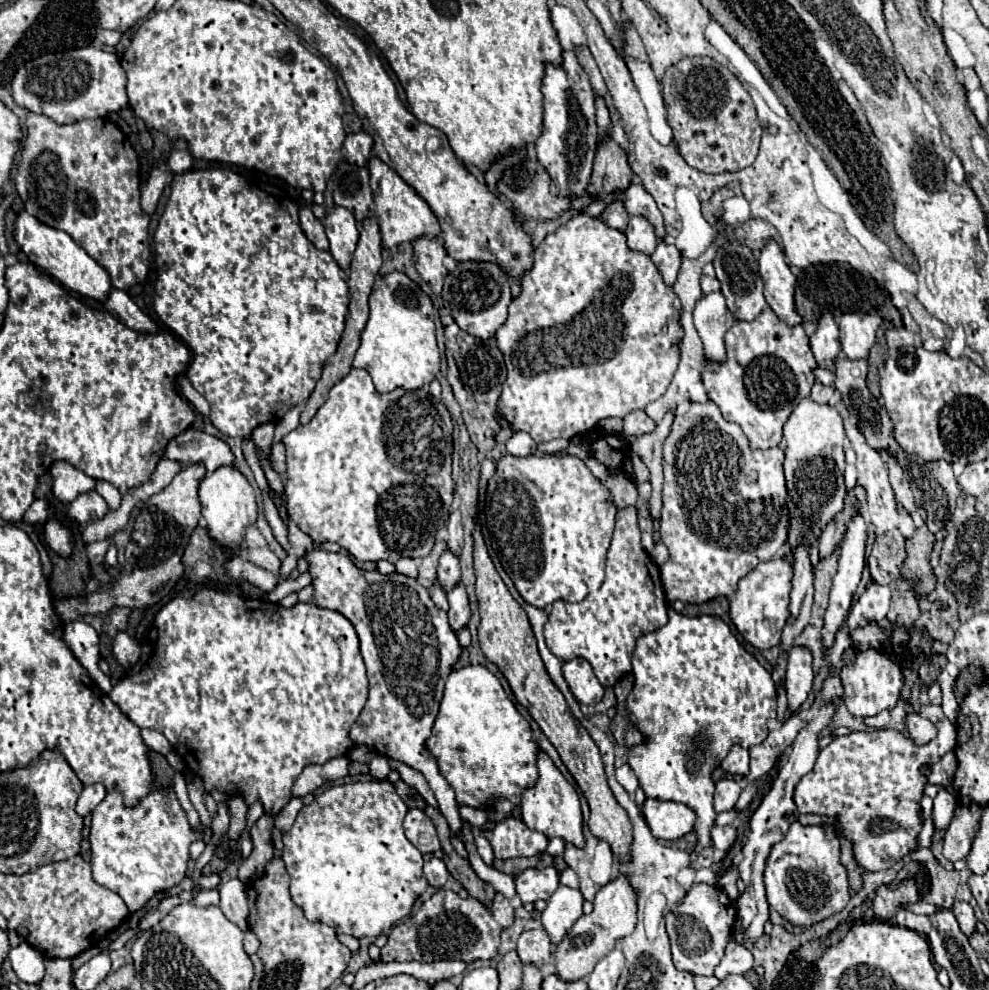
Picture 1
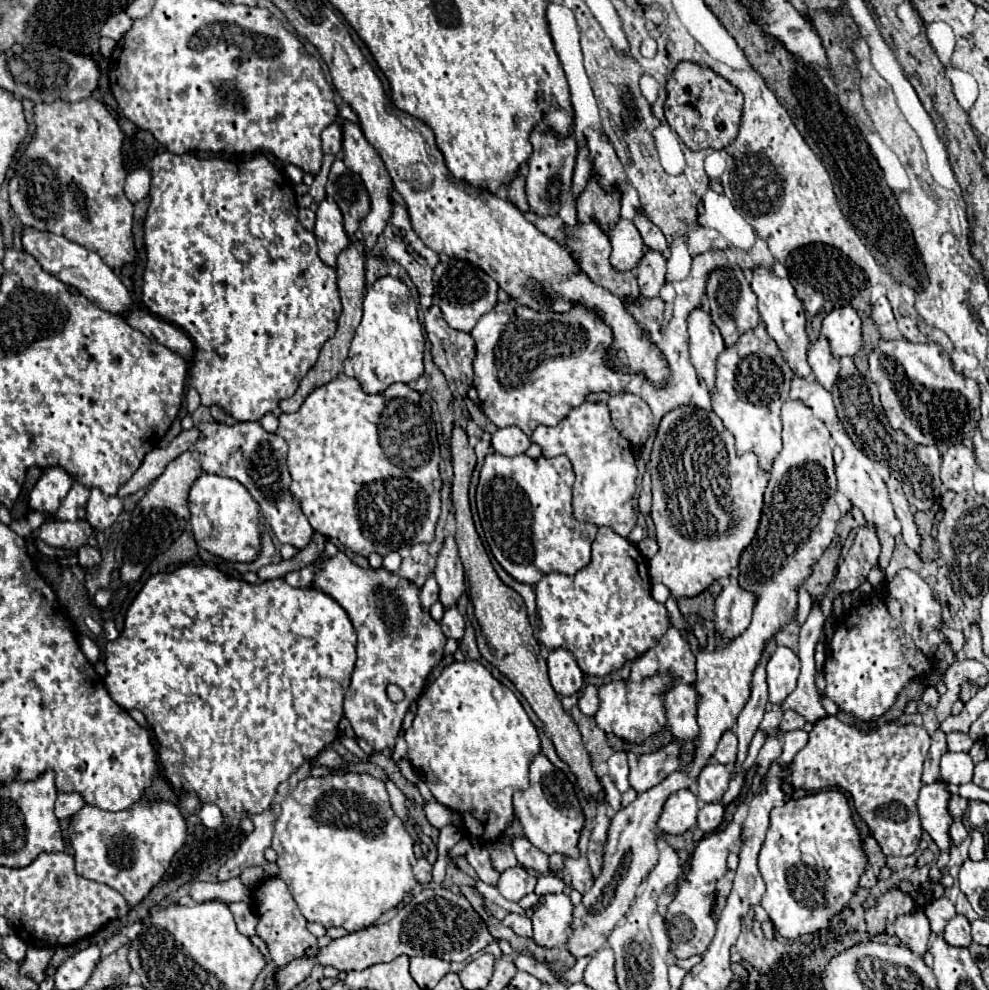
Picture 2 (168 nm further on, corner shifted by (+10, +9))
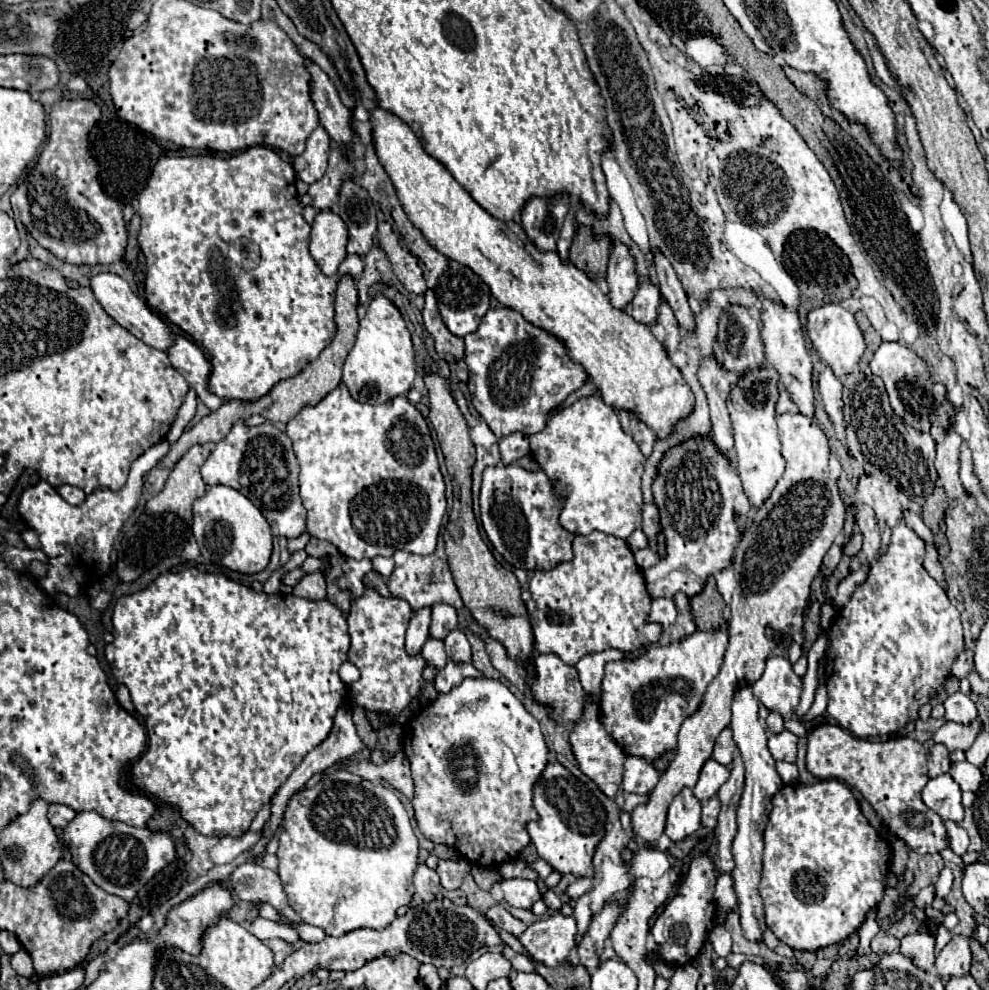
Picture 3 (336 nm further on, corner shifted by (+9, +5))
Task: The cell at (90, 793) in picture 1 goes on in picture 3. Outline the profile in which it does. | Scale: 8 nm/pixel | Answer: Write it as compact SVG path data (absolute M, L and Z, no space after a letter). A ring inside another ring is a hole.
M49 805L47 817L49 817L49 823L53 827L65 827L75 817L75 811L71 807L65 807L65 805Z

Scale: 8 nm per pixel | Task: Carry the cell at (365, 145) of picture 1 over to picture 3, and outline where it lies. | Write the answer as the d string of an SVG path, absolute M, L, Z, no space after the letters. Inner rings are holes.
M319 125L307 139L307 147L301 155L295 157L293 161L293 169L297 173L297 177L301 181L305 181L307 185L315 183L317 179L323 177L323 173L327 171L327 157L329 157L329 135L327 131Z

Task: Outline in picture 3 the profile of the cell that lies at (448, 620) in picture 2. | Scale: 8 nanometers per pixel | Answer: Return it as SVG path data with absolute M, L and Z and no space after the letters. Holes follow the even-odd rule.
M455 629L445 637L445 651L451 661L471 663L471 645L461 629Z

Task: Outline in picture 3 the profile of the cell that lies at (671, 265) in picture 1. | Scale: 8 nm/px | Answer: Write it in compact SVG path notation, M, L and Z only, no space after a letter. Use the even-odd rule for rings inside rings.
M641 279L641 285L635 293L635 299L633 299L633 309L631 309L631 317L637 321L637 323L643 323L643 325L653 325L655 319L657 319L657 307L661 303L661 297L659 297L659 291L657 287L653 287L653 283L649 283L649 279Z

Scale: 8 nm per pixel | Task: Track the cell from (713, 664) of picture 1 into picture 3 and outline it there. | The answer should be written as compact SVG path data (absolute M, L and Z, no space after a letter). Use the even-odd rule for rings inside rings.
M627 757L623 785L621 785L625 793L647 795L657 785L657 779L659 779L659 771L655 771L651 763L647 763L641 757Z

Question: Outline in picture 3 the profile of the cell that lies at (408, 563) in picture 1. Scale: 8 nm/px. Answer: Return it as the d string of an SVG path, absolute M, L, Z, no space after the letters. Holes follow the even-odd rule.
M375 557L375 559L373 559L373 569L375 569L383 579L387 579L387 577L393 573L395 563L393 563L391 557Z

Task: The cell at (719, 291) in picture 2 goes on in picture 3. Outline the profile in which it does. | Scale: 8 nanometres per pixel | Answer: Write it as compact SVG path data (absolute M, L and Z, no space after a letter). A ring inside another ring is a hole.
M731 305L719 323L719 349L723 367L745 375L765 363L765 351L757 321L745 307Z

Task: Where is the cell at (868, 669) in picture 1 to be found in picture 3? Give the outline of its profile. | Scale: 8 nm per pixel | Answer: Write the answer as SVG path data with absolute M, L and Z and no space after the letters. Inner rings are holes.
M899 521L891 529L887 551L871 561L867 579L853 591L851 601L839 611L831 625L831 649L827 651L831 673L825 683L829 697L825 715L833 717L843 729L849 729L857 737L889 735L917 719L919 709L945 685L955 659L965 651L959 611L951 605L943 587L925 571L923 557L925 541Z

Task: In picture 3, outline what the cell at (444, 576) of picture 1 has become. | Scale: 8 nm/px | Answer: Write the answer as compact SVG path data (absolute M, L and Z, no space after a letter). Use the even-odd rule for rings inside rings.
M431 609L413 613L409 627L407 627L407 635L405 635L407 655L419 655L421 653L421 647L429 637L429 623L431 623Z

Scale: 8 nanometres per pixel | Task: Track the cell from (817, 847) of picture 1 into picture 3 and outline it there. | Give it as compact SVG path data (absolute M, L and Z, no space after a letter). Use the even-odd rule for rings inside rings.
M825 779L813 785L783 785L777 795L773 795L771 805L773 809L763 833L765 853L763 877L759 883L767 927L795 951L817 951L829 945L841 945L861 927L867 913L883 899L885 879L891 865L891 849L865 819L855 795L843 781Z

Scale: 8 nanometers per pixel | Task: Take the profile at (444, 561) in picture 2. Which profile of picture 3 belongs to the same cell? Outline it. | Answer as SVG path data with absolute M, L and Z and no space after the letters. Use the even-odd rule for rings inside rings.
M439 603L437 607L433 607L429 637L431 639L445 639L453 629L457 629L457 625L459 625L457 613L453 611L453 607Z

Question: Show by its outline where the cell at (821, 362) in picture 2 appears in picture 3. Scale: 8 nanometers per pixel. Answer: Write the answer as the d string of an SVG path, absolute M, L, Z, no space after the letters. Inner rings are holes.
M825 367L819 375L819 395L823 399L825 411L829 415L829 419L833 421L833 425L837 429L845 429L845 419L843 419L843 399L841 399L841 381L833 375L833 371L829 371L829 367Z

